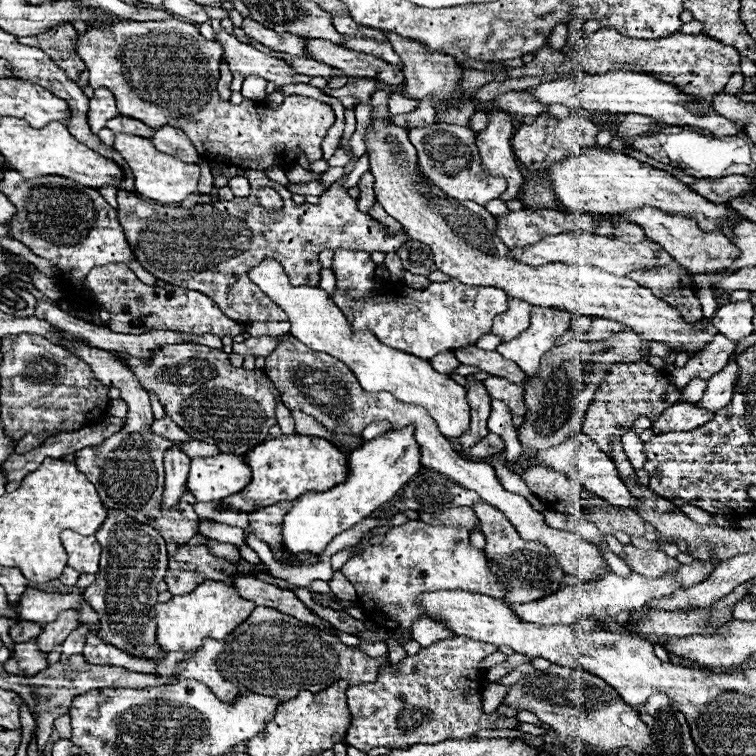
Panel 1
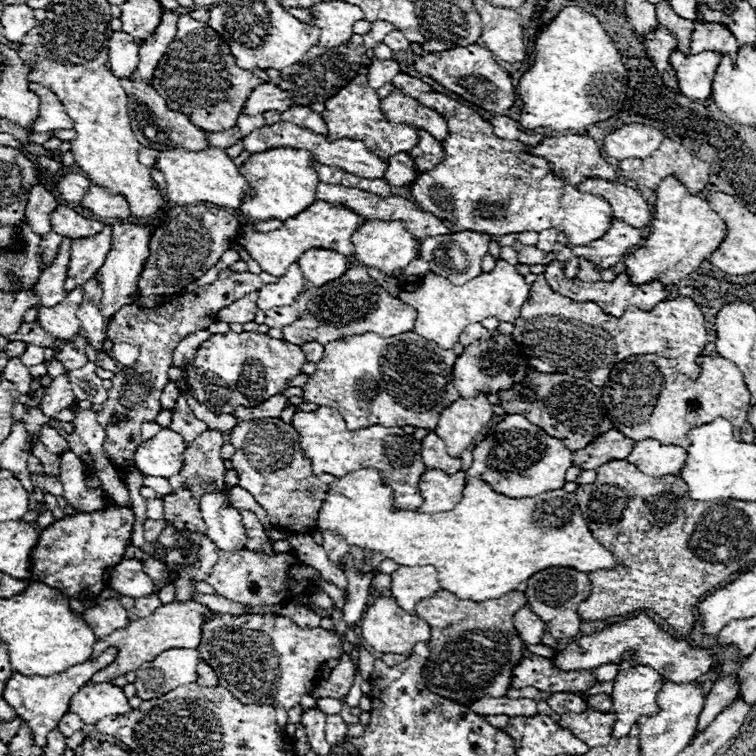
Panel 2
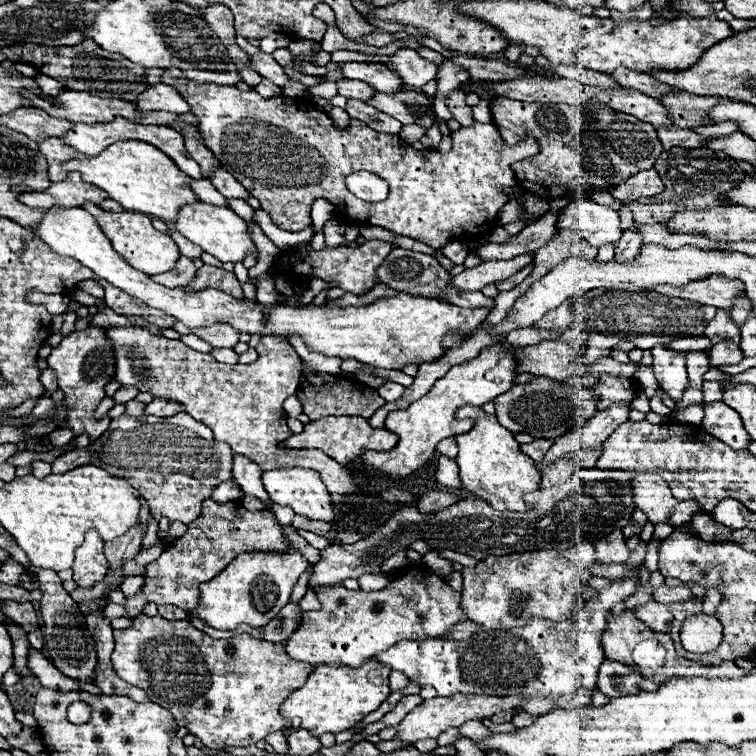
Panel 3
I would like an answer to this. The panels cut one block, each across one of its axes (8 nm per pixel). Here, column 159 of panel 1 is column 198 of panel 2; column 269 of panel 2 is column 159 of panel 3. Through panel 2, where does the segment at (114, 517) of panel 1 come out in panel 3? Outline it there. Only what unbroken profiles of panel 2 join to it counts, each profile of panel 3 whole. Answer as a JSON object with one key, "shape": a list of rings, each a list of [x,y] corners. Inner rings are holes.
{"shape":[[[146,614],[136,616],[130,628],[114,630],[112,666],[122,680],[136,684],[152,702],[168,708],[176,716],[178,726],[188,728],[204,746],[216,750],[224,750],[226,746],[250,746],[272,732],[284,730],[288,720],[280,716],[280,706],[290,692],[306,684],[308,674],[314,670],[308,668],[308,664],[288,660],[284,644],[268,644],[248,634],[216,640],[194,628],[188,620],[166,620],[162,616]]]}

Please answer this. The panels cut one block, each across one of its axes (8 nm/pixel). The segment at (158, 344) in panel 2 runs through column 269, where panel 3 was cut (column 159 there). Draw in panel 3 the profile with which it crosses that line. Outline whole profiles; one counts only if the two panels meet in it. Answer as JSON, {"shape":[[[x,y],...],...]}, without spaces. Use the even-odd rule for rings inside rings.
{"shape":[[[180,256],[180,260],[176,262],[176,266],[170,272],[152,276],[152,282],[168,286],[168,288],[178,288],[178,286],[188,284],[194,274],[196,274],[196,266],[192,264],[192,260],[186,256]]]}

